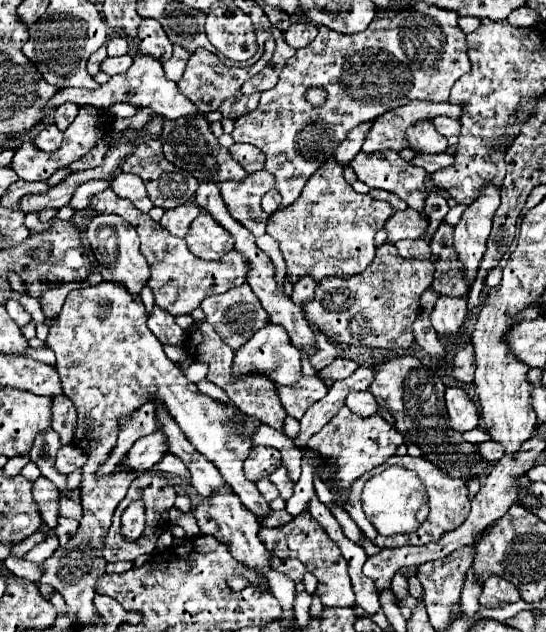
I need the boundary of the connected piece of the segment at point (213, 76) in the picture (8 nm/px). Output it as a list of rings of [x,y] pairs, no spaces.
[[[271,40],[271,42],[265,44],[265,54],[263,54],[263,58],[261,58],[259,62],[255,62],[253,66],[245,66],[245,68],[231,68],[231,66],[225,66],[225,64],[219,60],[217,54],[213,54],[213,52],[209,52],[209,50],[203,50],[203,48],[197,48],[197,50],[193,52],[193,56],[189,58],[189,64],[187,64],[187,68],[185,68],[185,74],[183,74],[183,78],[177,82],[177,88],[179,88],[179,92],[181,92],[183,96],[187,96],[187,98],[199,108],[201,114],[209,114],[209,112],[213,112],[213,110],[219,110],[219,106],[221,106],[227,98],[239,96],[243,82],[249,80],[251,76],[255,76],[257,72],[261,72],[261,70],[267,66],[267,62],[269,62],[271,56],[273,56],[273,50],[275,50],[275,42]]]

